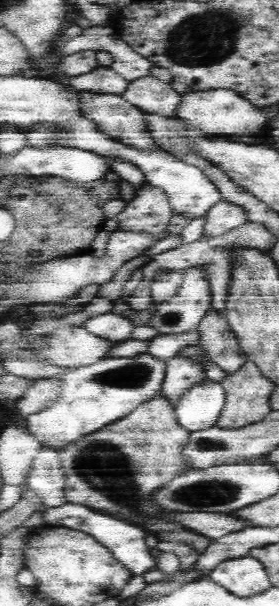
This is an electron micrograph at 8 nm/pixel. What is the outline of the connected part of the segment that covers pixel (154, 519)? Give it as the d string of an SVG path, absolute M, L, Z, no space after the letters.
M160 395L153 398L150 404L140 406L130 416L121 418L98 432L83 435L78 439L78 444L72 444L60 452L63 471L66 473L64 494L68 502L94 506L98 511L138 525L146 534L156 536L158 542L182 545L182 548L190 549L190 552L201 556L208 553L217 539L185 526L185 523L182 523L182 512L162 507L157 498L157 494L166 485L194 469L194 459L190 459L189 454L189 448L192 446L192 432L181 425L174 407Z

